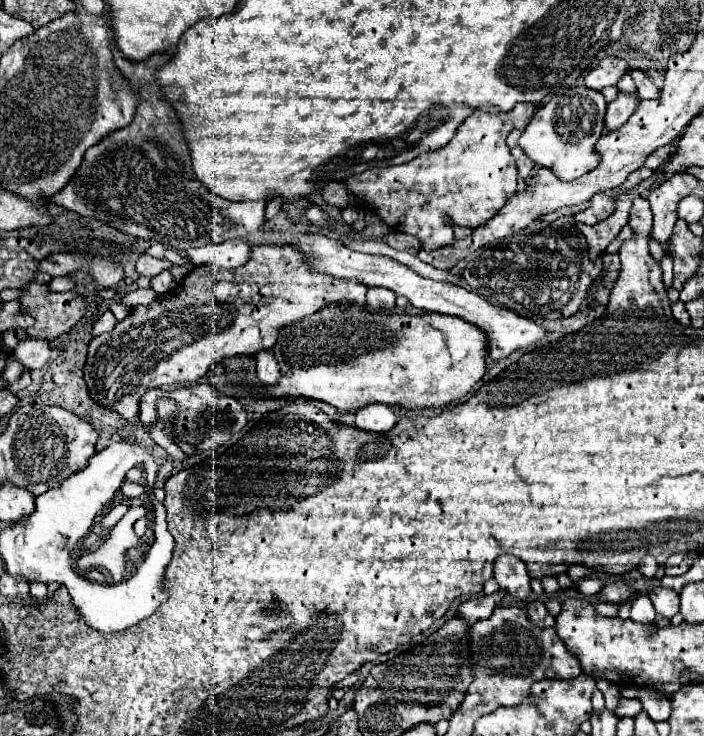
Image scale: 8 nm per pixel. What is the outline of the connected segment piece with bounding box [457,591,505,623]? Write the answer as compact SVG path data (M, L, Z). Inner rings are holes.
M501 591L501 593L495 593L495 595L481 595L481 597L475 597L475 599L467 599L459 605L457 615L463 621L471 621L471 623L475 623L477 619L487 619L493 613L493 609L499 605L503 595L505 593Z

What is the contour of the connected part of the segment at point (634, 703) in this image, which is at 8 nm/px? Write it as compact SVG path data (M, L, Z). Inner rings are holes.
M621 699L619 701L619 705L617 705L617 709L615 709L615 715L621 715L621 717L633 717L633 715L637 715L641 711L641 703L637 701L637 699Z

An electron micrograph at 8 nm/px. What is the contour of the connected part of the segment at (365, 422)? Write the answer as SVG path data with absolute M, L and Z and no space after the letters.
M373 403L371 407L363 407L363 411L355 413L355 427L363 431L385 433L395 423L397 423L397 415L391 411L391 407L383 403Z

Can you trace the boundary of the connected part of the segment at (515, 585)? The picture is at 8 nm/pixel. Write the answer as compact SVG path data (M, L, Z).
M499 555L495 559L495 579L499 587L515 601L525 603L533 595L529 585L531 575L527 571L527 565L515 555Z

